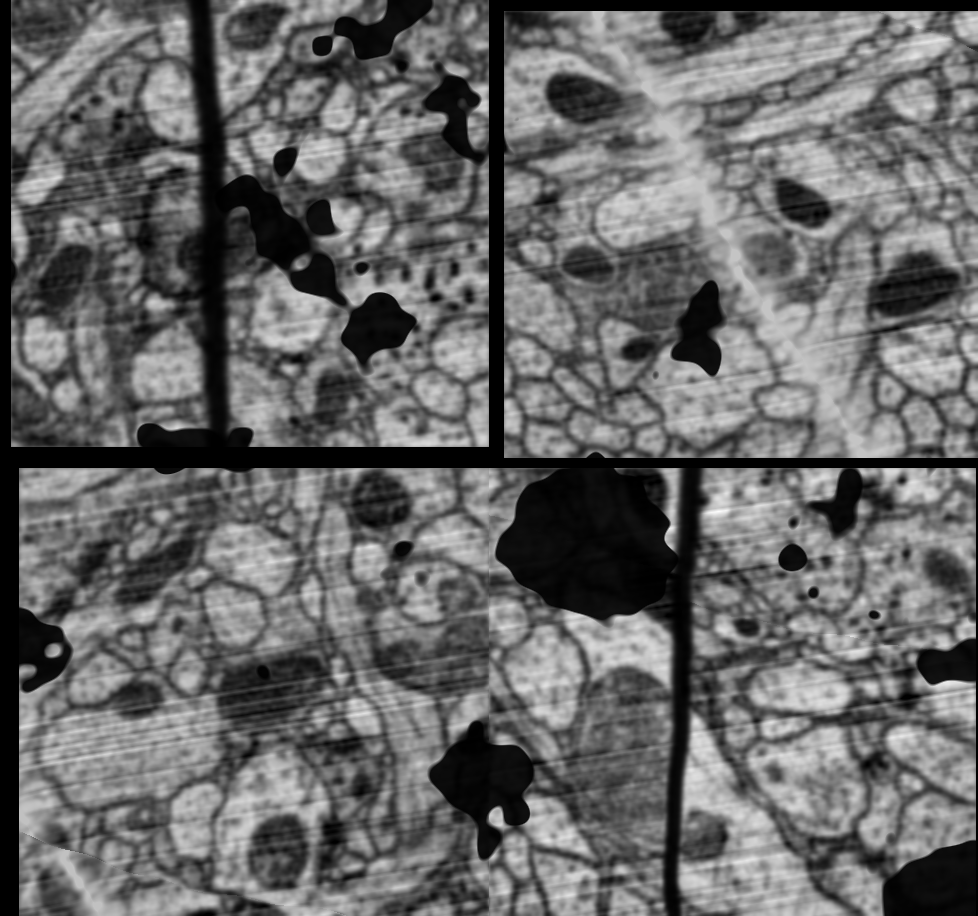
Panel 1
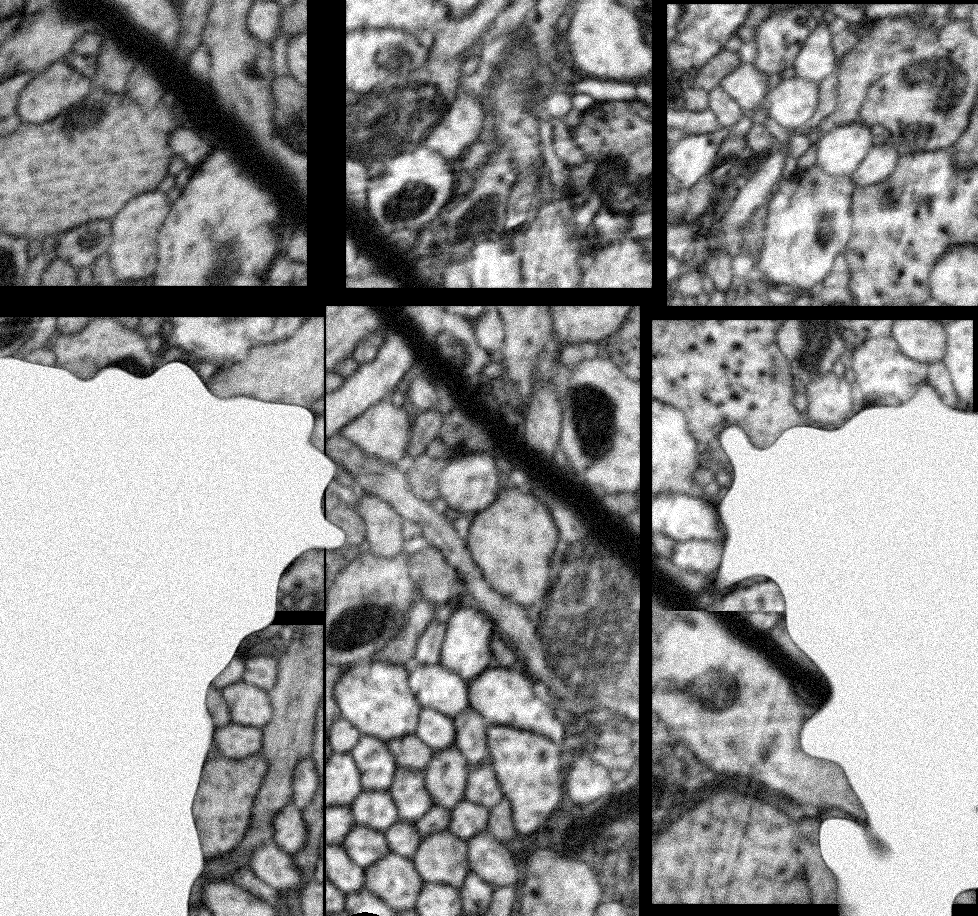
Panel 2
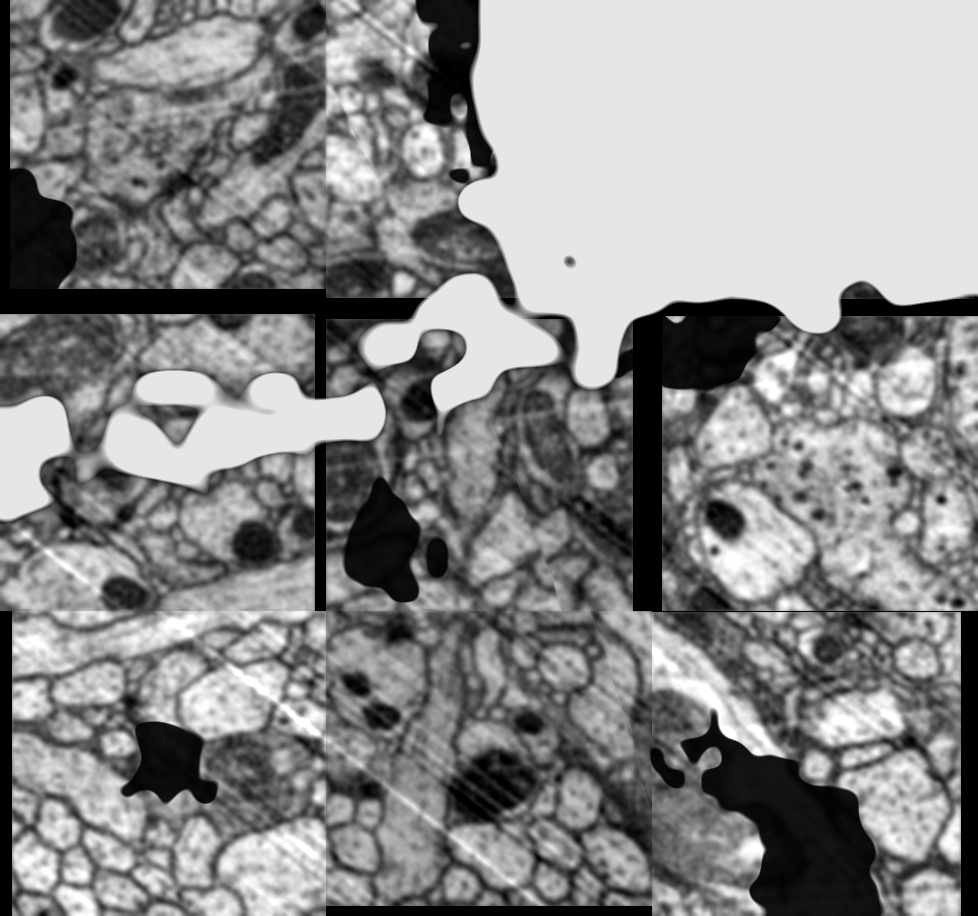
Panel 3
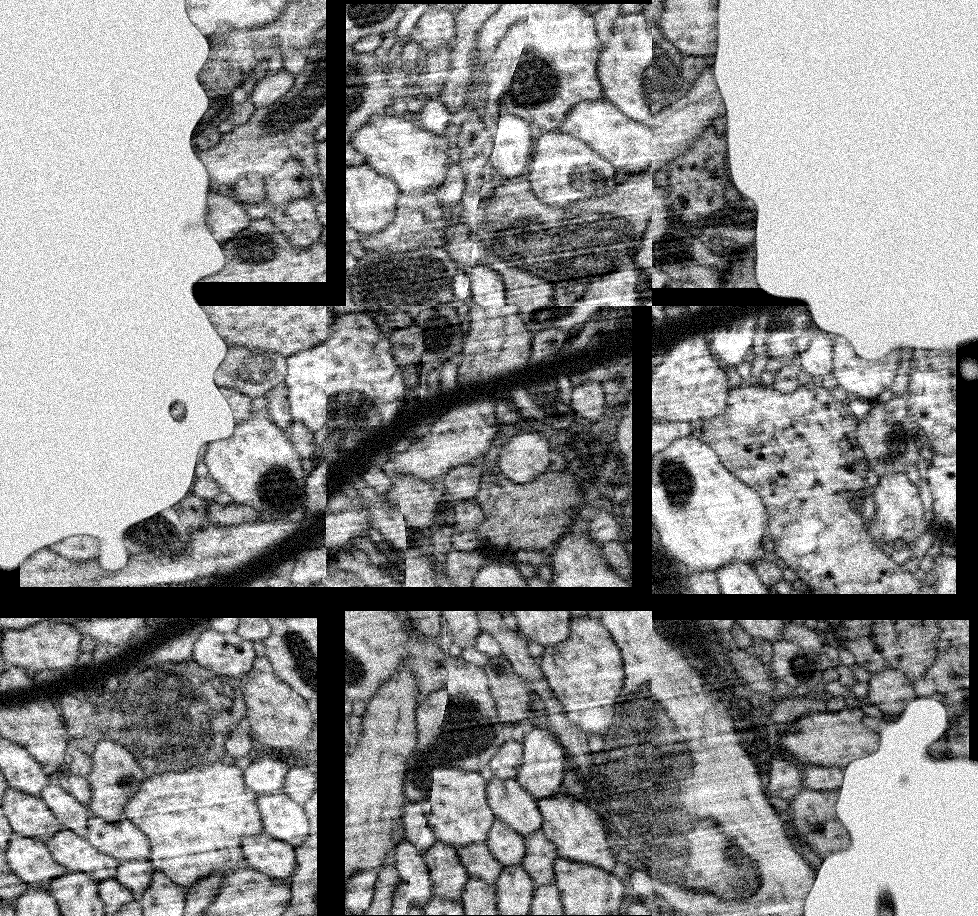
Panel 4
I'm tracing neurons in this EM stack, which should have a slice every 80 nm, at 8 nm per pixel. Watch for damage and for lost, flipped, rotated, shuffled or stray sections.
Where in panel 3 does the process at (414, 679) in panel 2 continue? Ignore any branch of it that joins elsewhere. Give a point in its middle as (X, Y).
(556, 844)

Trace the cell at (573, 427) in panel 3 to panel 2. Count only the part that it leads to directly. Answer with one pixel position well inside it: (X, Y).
(496, 270)

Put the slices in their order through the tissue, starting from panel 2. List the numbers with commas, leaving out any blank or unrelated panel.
2, 1, 4, 3

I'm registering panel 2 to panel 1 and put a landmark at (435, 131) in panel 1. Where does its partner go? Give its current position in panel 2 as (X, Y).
(937, 56)

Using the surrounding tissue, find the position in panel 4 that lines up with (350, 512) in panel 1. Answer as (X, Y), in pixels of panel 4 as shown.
(494, 115)

